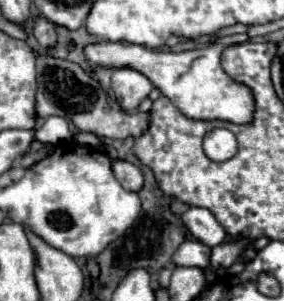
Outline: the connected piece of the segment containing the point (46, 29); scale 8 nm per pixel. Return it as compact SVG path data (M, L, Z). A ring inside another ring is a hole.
M37 18L35 20L35 28L33 28L33 34L37 38L37 42L41 44L41 48L45 50L51 50L57 42L57 32L55 32L55 24L51 24L49 20L45 18Z

